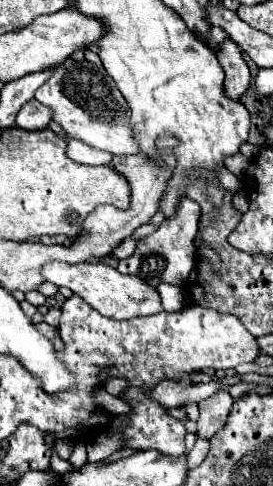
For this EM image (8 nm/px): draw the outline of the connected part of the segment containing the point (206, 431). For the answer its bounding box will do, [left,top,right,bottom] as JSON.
[198,391,232,439]

